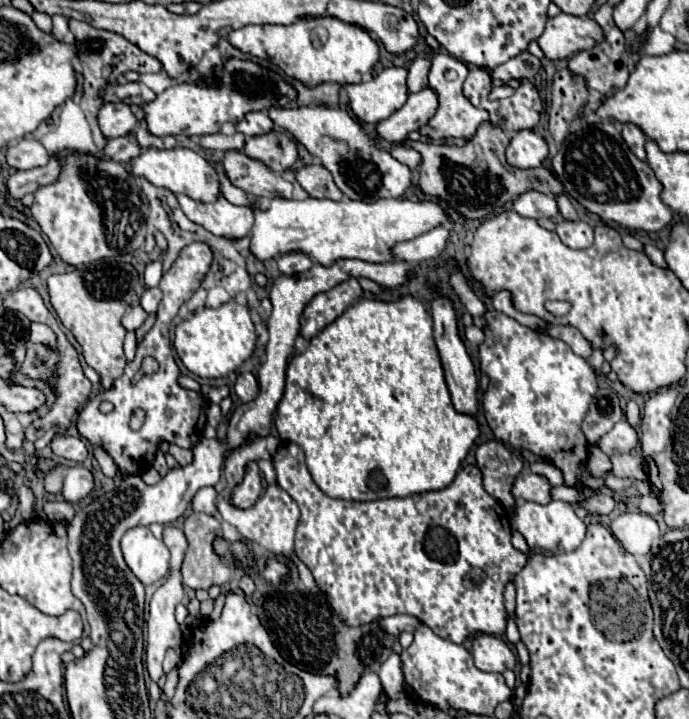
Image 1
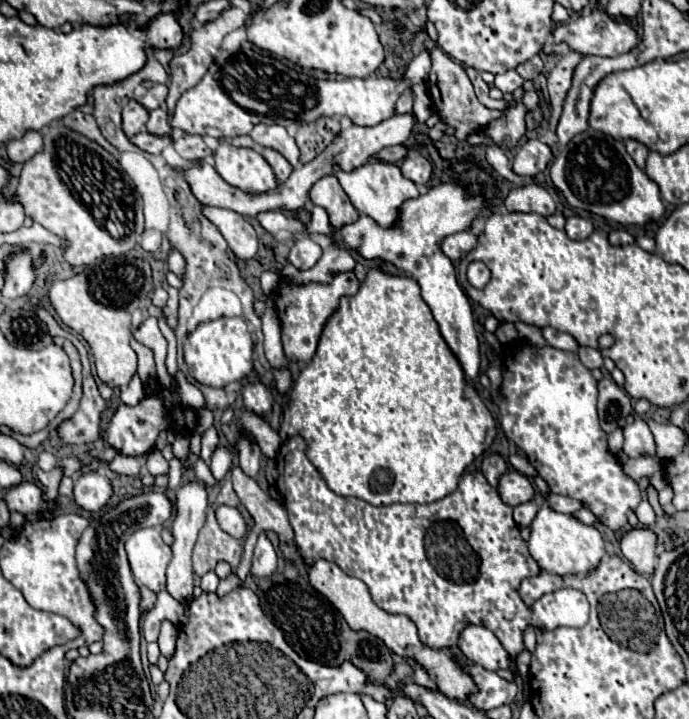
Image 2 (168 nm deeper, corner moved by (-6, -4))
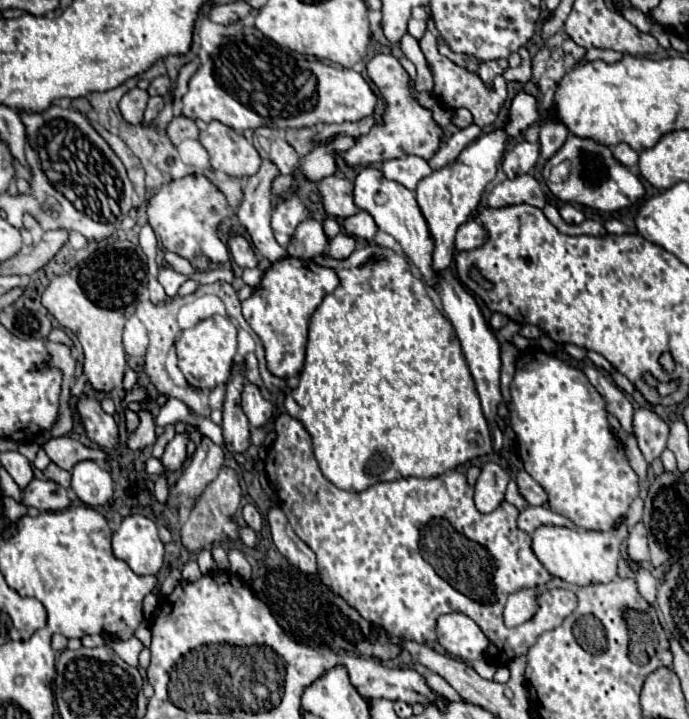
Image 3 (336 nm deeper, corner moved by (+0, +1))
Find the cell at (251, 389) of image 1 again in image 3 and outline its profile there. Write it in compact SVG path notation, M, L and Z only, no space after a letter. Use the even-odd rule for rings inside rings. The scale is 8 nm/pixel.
M245 383L245 389L241 393L241 407L253 427L263 425L271 417L271 403L263 399L259 387L253 383Z

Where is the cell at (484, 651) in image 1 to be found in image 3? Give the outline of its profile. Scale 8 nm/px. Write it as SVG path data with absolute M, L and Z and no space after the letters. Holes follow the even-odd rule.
M447 613L437 619L437 641L449 655L461 657L465 663L483 659L489 643L477 623L461 613Z

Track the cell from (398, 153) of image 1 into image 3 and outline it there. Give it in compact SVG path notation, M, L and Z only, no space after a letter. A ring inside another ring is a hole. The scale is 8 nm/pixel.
M415 155L385 161L385 163L381 163L379 169L387 179L401 183L409 191L415 191L417 183L431 173L431 167L427 165L427 161L421 157L415 157Z

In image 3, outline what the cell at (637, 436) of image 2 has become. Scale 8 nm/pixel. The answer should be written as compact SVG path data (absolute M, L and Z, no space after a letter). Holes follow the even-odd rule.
M641 407L635 411L633 429L635 429L635 435L637 435L645 461L651 463L653 459L657 459L663 453L663 449L667 445L669 423L665 419L661 419L655 411Z

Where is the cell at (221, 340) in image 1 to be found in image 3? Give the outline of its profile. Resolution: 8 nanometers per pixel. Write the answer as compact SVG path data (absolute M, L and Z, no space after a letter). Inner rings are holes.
M213 315L195 327L187 329L181 333L179 341L175 343L177 359L179 359L179 369L183 371L187 383L195 389L207 391L215 389L217 385L227 383L231 375L231 365L233 357L237 351L237 327L231 323L229 317L223 315Z

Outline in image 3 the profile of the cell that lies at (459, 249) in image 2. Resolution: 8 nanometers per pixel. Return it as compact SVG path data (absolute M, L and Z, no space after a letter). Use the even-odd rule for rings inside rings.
M469 219L467 223L463 223L459 227L455 245L459 251L471 251L471 249L481 247L485 241L487 241L487 229L481 223L477 223L475 219Z

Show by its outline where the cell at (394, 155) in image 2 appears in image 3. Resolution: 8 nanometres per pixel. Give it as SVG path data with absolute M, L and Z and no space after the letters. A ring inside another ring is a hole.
M379 53L367 63L367 75L377 85L381 99L385 101L383 121L373 125L367 135L357 137L355 145L351 149L339 153L339 157L349 167L379 165L381 161L397 159L397 157L405 157L405 155L421 155L423 159L429 161L431 155L435 155L435 151L439 149L443 129L433 121L431 111L421 107L413 99L413 95L409 91L409 75L405 73L405 69L399 65L399 61L395 57ZM401 77L403 77L403 83L401 83Z

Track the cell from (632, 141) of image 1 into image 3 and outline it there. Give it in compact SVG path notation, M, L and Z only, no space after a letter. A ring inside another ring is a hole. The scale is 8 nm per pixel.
M619 143L619 145L613 149L613 157L615 157L621 165L625 165L625 167L629 167L629 169L635 169L635 167L637 167L637 153L635 153L627 143Z

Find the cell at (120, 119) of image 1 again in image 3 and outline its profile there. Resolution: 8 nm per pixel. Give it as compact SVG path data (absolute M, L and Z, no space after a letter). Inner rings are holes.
M135 87L131 91L127 91L123 95L123 99L119 101L119 109L121 109L121 115L127 123L141 123L143 121L143 111L147 107L147 99L149 99L149 93Z

